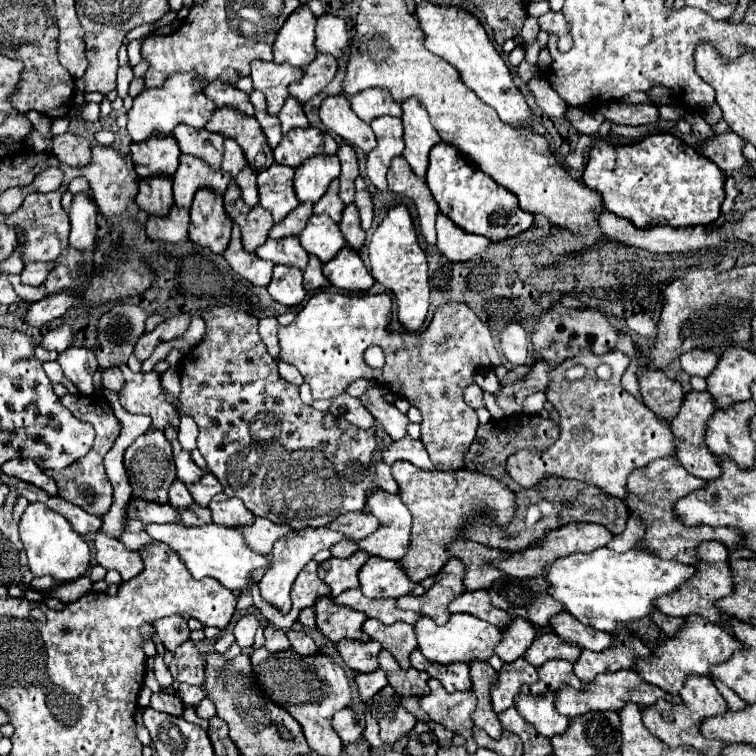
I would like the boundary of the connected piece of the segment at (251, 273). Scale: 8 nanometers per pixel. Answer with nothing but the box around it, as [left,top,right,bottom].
[225,224,273,286]

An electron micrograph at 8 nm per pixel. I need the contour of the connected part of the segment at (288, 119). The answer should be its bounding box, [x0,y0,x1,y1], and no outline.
[279,96,309,134]

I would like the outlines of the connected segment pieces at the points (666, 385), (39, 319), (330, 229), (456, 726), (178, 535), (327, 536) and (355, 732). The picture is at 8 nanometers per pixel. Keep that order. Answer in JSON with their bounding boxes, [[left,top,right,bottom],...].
[[639,362,683,420],[23,292,75,326],[299,214,345,262],[419,680,477,752],[145,524,269,590],[259,526,343,614],[331,708,365,744]]

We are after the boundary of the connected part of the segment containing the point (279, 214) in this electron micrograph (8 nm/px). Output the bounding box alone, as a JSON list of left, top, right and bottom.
[257,164,299,222]

